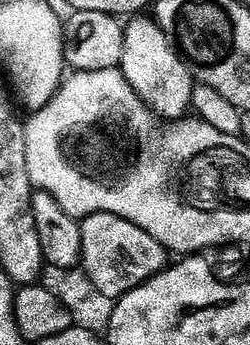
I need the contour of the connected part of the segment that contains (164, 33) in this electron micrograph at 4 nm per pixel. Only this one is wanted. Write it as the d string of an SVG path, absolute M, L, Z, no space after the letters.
M136 18L127 23L127 76L133 88L137 90L147 107L154 113L168 118L170 122L182 117L188 110L191 111L193 95L195 94L198 80L183 56L173 33L162 28L152 20Z

